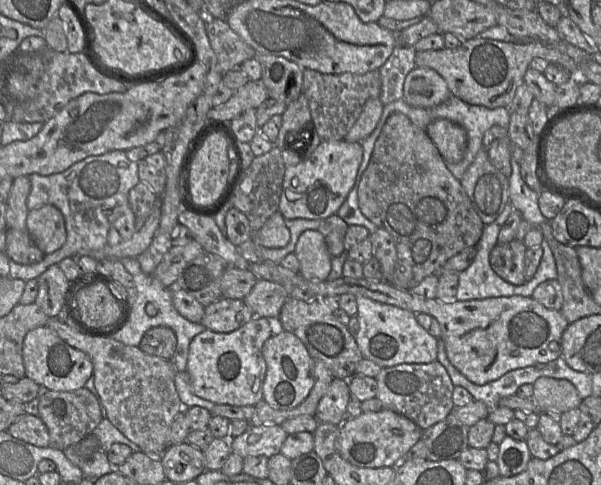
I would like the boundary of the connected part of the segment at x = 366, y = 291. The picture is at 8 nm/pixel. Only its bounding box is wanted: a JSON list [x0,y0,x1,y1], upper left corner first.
[248,263,569,385]

